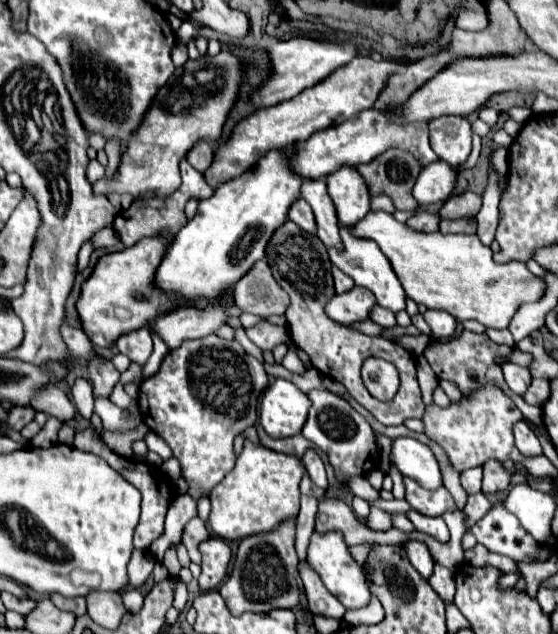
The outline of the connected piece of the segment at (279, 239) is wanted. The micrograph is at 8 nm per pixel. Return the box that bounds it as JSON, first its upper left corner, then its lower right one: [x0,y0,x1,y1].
[265,220,425,426]

